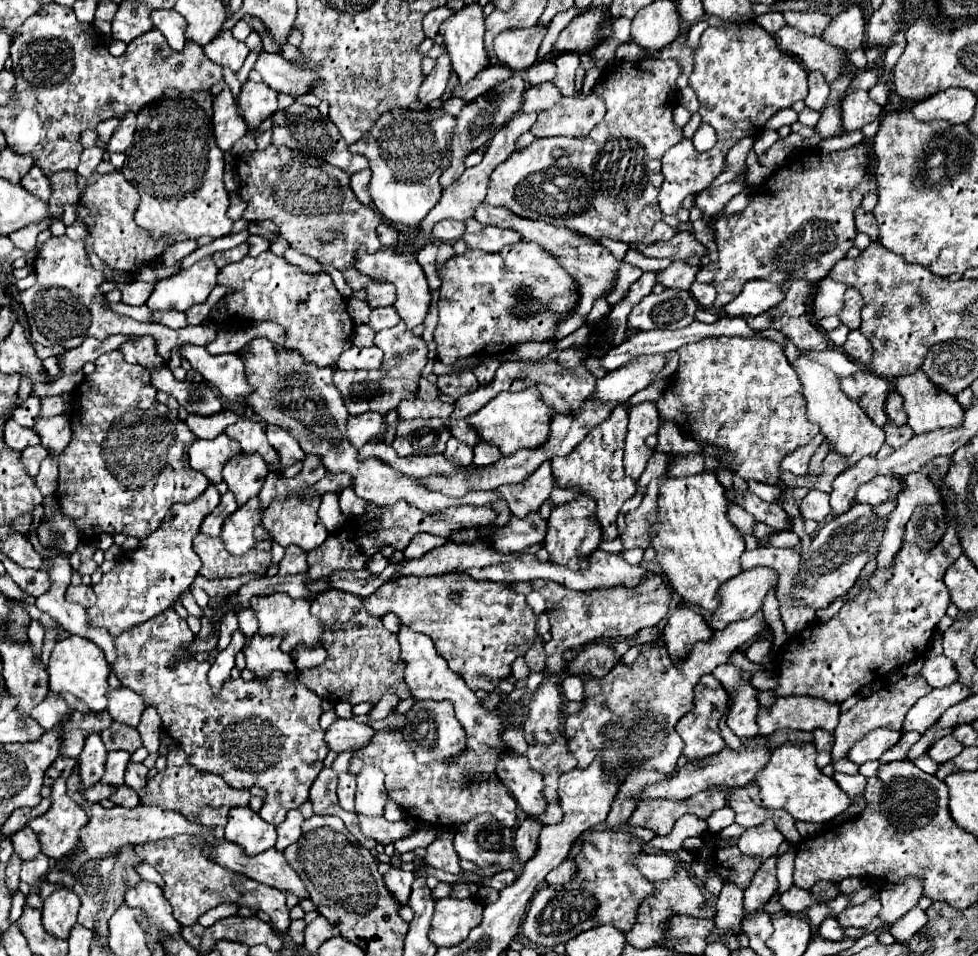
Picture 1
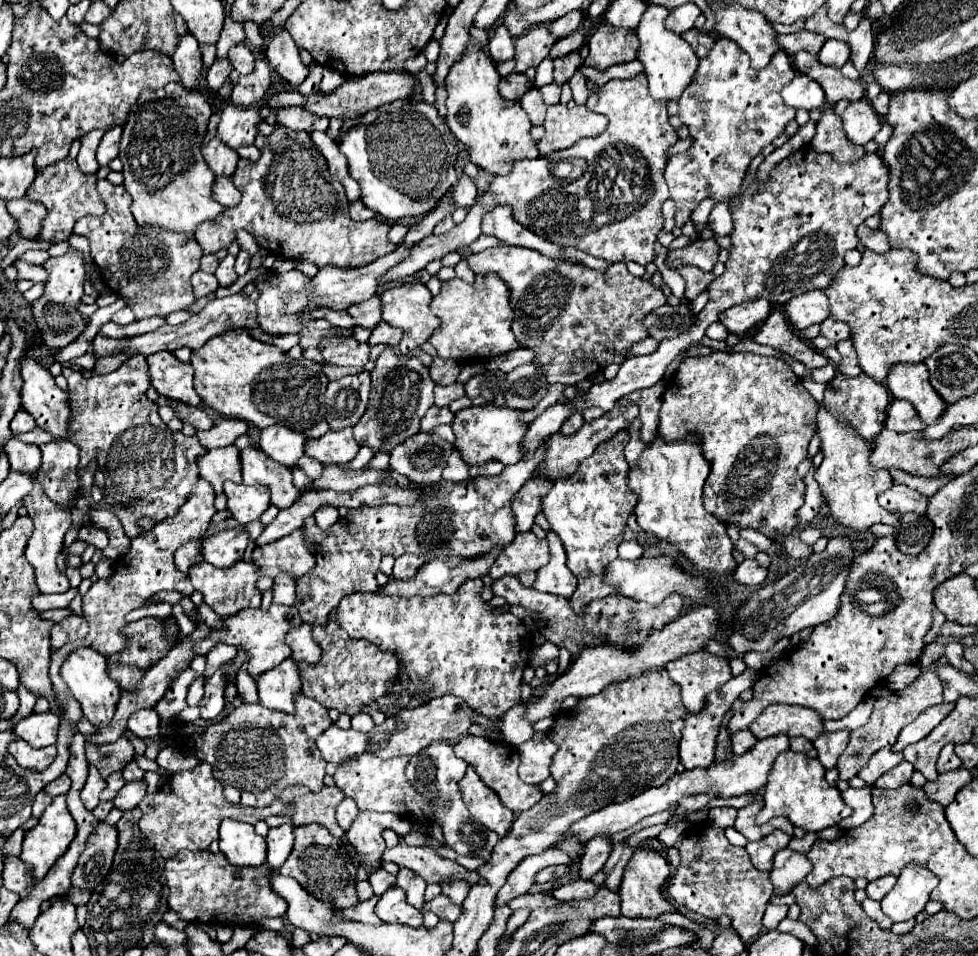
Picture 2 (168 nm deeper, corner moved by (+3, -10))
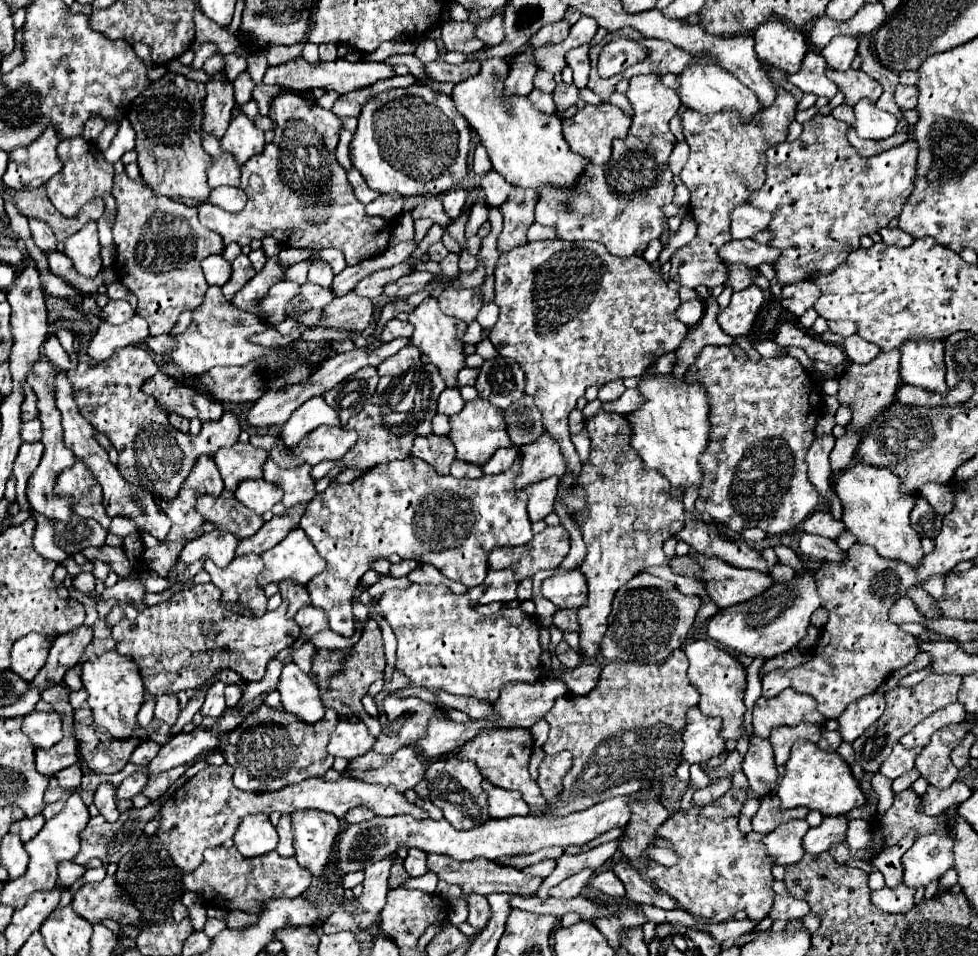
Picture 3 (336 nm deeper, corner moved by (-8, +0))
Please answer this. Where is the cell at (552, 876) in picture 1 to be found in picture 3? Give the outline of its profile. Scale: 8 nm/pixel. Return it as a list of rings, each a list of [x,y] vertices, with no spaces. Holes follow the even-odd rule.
[[[602,871],[602,873],[594,875],[590,885],[608,897],[624,897],[626,895],[622,881],[612,871]]]

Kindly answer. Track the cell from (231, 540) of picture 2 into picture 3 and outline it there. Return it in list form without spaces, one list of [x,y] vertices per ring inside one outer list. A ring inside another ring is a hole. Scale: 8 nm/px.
[[[204,533],[186,543],[180,553],[182,563],[194,563],[198,559],[212,559],[218,567],[226,567],[234,559],[234,551],[240,539],[234,539],[230,533]]]

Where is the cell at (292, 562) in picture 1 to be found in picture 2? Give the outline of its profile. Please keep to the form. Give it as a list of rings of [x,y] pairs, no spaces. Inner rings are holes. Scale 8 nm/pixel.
[[[279,573],[275,577],[273,603],[281,603],[281,605],[295,603],[295,577],[291,573]]]

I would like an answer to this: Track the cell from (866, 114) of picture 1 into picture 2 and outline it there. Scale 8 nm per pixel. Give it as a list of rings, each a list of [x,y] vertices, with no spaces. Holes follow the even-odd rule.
[[[861,99],[857,103],[847,105],[843,113],[843,129],[851,143],[865,145],[881,129],[881,121],[879,115],[869,105],[869,101]]]

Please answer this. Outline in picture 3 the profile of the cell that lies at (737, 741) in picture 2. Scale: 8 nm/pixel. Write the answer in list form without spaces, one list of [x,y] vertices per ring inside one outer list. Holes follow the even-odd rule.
[[[758,735],[750,739],[750,749],[744,757],[742,771],[748,777],[748,785],[754,799],[764,799],[774,791],[778,781],[778,771],[774,765],[772,747],[766,739],[758,739]]]

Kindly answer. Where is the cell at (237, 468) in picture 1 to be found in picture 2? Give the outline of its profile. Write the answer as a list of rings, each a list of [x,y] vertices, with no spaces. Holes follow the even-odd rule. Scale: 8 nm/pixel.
[[[225,481],[227,509],[241,523],[247,525],[261,517],[261,513],[271,505],[265,485],[243,485]]]

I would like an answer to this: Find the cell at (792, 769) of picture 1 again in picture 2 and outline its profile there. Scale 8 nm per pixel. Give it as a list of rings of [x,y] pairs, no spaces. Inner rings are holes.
[[[783,751],[775,759],[769,771],[769,781],[765,785],[763,803],[765,807],[757,815],[759,825],[767,823],[773,817],[787,817],[795,827],[801,827],[805,831],[823,831],[827,827],[837,825],[841,819],[853,813],[853,809],[845,805],[837,787],[825,781],[823,765],[819,765],[817,759],[807,757],[805,753],[793,751]]]

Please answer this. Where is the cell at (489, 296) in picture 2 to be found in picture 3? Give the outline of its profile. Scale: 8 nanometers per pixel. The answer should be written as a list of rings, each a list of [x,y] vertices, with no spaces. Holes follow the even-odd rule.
[[[446,289],[446,291],[442,291],[442,295],[438,297],[440,309],[446,315],[452,315],[466,323],[472,323],[482,307],[482,301],[474,291],[476,289]]]

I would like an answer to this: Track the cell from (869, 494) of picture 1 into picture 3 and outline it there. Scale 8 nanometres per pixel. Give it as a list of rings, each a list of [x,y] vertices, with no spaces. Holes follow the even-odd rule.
[[[926,483],[926,487],[922,487],[920,497],[924,497],[932,509],[938,515],[946,515],[954,509],[954,491],[950,485],[938,485],[938,483]]]

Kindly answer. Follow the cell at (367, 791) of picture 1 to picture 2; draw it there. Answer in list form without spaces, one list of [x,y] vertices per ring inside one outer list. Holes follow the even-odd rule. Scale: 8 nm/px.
[[[359,811],[355,821],[351,823],[351,829],[347,831],[349,843],[357,849],[359,857],[365,861],[365,865],[377,867],[381,863],[379,853],[385,849],[385,841],[381,833],[385,829],[391,829],[399,833],[399,837],[413,831],[409,821],[401,819],[395,813],[373,813],[373,811]]]

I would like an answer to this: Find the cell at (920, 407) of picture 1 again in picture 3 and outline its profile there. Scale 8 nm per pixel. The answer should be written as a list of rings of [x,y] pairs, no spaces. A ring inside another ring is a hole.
[[[908,341],[900,347],[900,377],[904,383],[922,387],[926,391],[936,391],[944,395],[948,391],[944,383],[946,365],[944,365],[944,341]]]

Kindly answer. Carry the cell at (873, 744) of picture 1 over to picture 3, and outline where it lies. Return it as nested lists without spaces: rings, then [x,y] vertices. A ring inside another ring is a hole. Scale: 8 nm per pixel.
[[[896,743],[894,745],[894,749],[892,749],[892,753],[890,753],[890,757],[882,763],[882,767],[880,767],[880,773],[884,775],[884,777],[888,777],[888,779],[898,779],[900,775],[904,775],[904,773],[908,773],[910,769],[914,769],[914,761],[916,761],[916,757],[922,753],[922,749],[904,749],[900,743]]]

